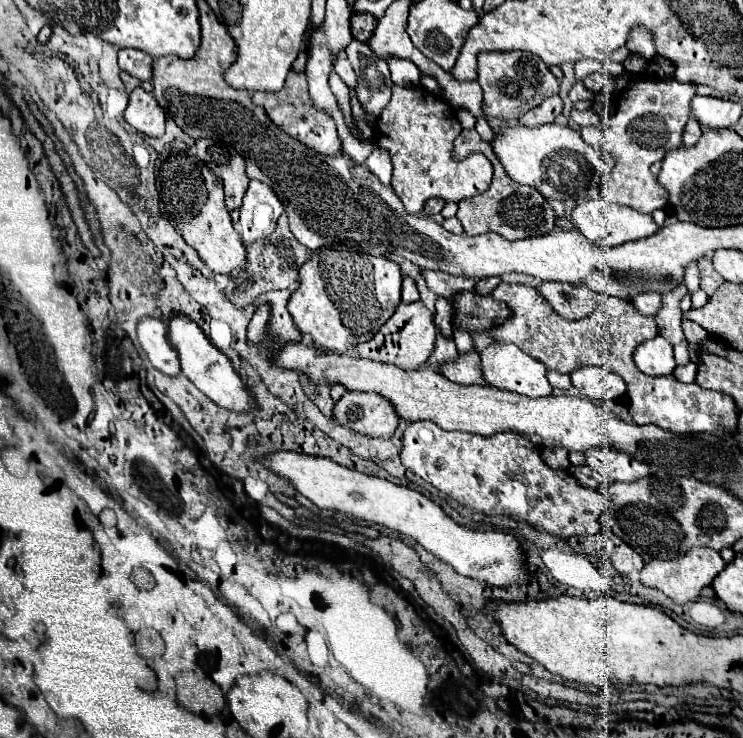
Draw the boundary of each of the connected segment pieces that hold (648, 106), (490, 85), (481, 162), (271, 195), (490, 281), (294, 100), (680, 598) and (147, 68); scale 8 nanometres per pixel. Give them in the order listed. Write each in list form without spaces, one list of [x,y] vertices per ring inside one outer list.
[[[674,78],[668,80],[640,80],[632,84],[620,98],[616,114],[610,116],[600,142],[604,154],[616,156],[616,166],[608,172],[602,186],[602,196],[608,202],[630,206],[638,212],[650,214],[664,208],[668,202],[666,190],[656,182],[650,166],[666,156],[668,150],[682,146],[682,130],[690,116],[690,100],[696,94],[694,84],[680,84]]]
[[[482,52],[478,56],[478,84],[484,90],[482,110],[492,118],[516,122],[522,112],[536,108],[542,100],[558,94],[558,80],[550,68],[530,52]]]
[[[392,86],[392,100],[384,108],[382,116],[374,122],[374,144],[384,148],[392,158],[392,188],[402,200],[406,212],[418,214],[428,198],[442,198],[444,202],[460,202],[464,198],[486,192],[492,180],[492,164],[486,156],[468,156],[460,162],[452,160],[452,142],[460,134],[462,126],[456,120],[454,108],[448,106],[440,96],[424,92],[422,86]]]
[[[252,180],[244,194],[244,202],[240,206],[242,242],[246,246],[252,246],[256,240],[270,236],[282,212],[284,212],[284,204],[276,196],[276,192],[268,184],[262,184],[260,180]]]
[[[496,276],[478,280],[478,282],[476,282],[476,292],[482,294],[482,296],[488,296],[488,294],[492,294],[492,290],[494,290],[498,284],[500,284],[500,278],[496,278]]]
[[[288,72],[288,78],[286,78],[286,84],[280,92],[274,92],[274,94],[268,94],[268,92],[254,92],[252,94],[252,102],[262,106],[266,110],[266,116],[278,126],[282,128],[290,138],[298,140],[300,144],[304,144],[306,148],[310,150],[316,150],[318,154],[324,154],[324,156],[334,156],[340,152],[340,140],[338,140],[338,134],[336,134],[336,126],[334,126],[334,120],[324,114],[324,112],[318,112],[312,102],[310,102],[310,96],[308,96],[308,86],[306,86],[306,78],[304,78],[304,72],[296,74],[296,72]]]
[[[692,548],[690,552],[686,552],[678,560],[650,560],[640,570],[640,580],[648,588],[662,590],[672,602],[686,604],[686,602],[696,600],[700,596],[700,590],[704,586],[710,586],[712,580],[724,570],[724,566],[726,564],[716,550],[712,550],[712,548]]]
[[[126,48],[126,50],[118,52],[120,70],[128,72],[130,76],[134,76],[134,78],[138,78],[142,82],[152,78],[152,62],[154,62],[154,58],[148,56],[146,52],[142,52],[142,50]]]

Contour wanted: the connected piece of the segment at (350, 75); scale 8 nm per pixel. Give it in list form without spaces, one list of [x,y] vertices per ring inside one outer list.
[[[338,58],[338,61],[334,66],[334,72],[336,72],[348,86],[352,86],[352,88],[356,86],[356,74],[354,74],[354,68],[352,68],[350,62],[346,58]]]

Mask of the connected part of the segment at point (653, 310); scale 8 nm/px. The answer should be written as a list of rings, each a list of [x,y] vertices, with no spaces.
[[[642,292],[638,298],[632,300],[632,304],[638,306],[642,314],[654,316],[662,308],[662,296],[660,294],[654,294],[654,292]]]

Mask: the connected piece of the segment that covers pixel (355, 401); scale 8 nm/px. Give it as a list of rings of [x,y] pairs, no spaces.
[[[346,392],[334,406],[334,418],[342,426],[372,438],[390,438],[398,424],[394,406],[368,392]]]

